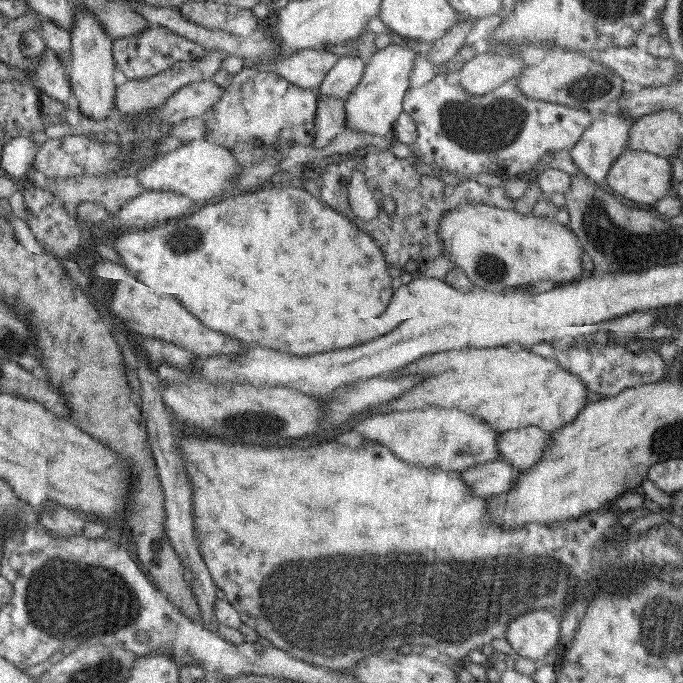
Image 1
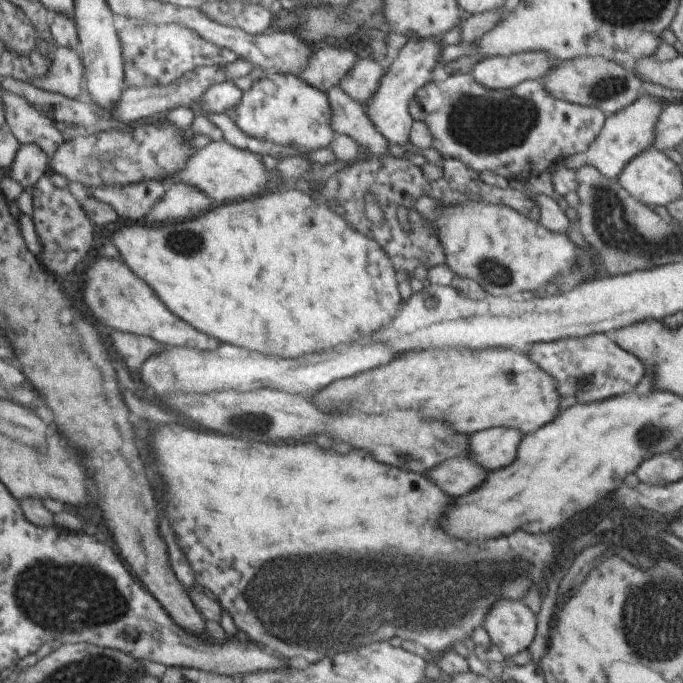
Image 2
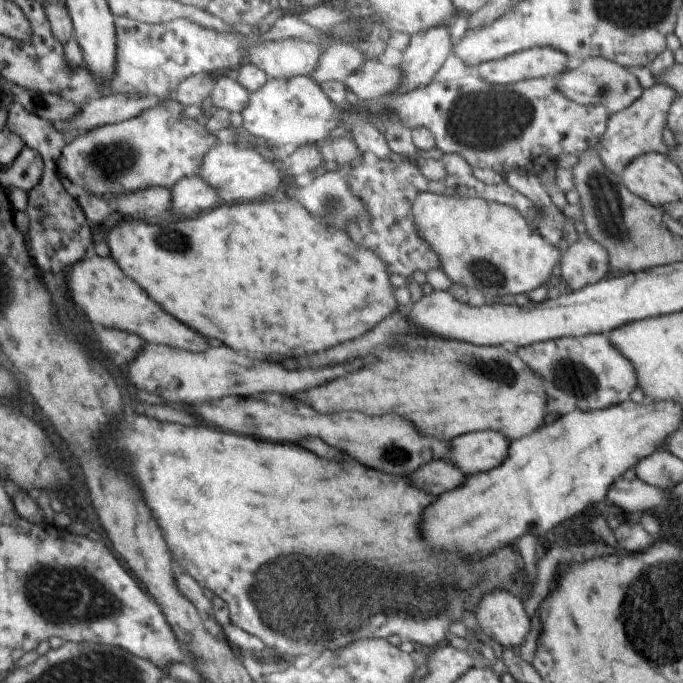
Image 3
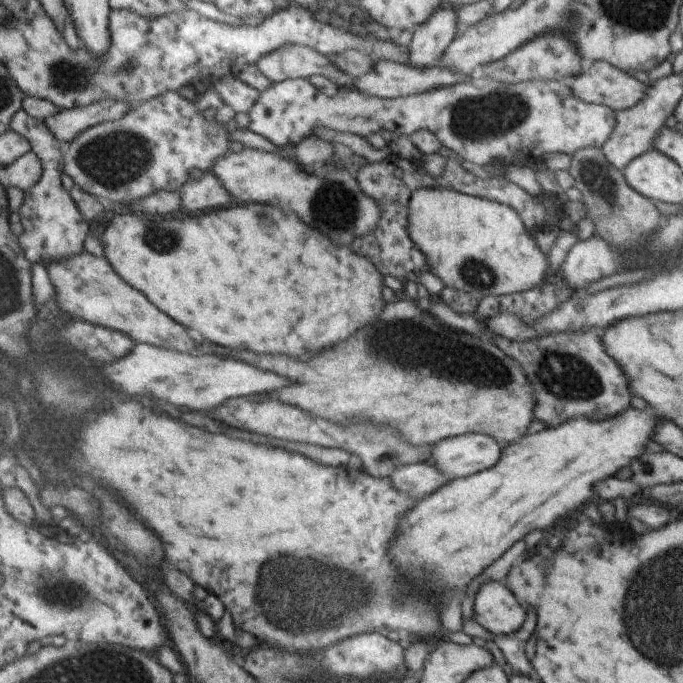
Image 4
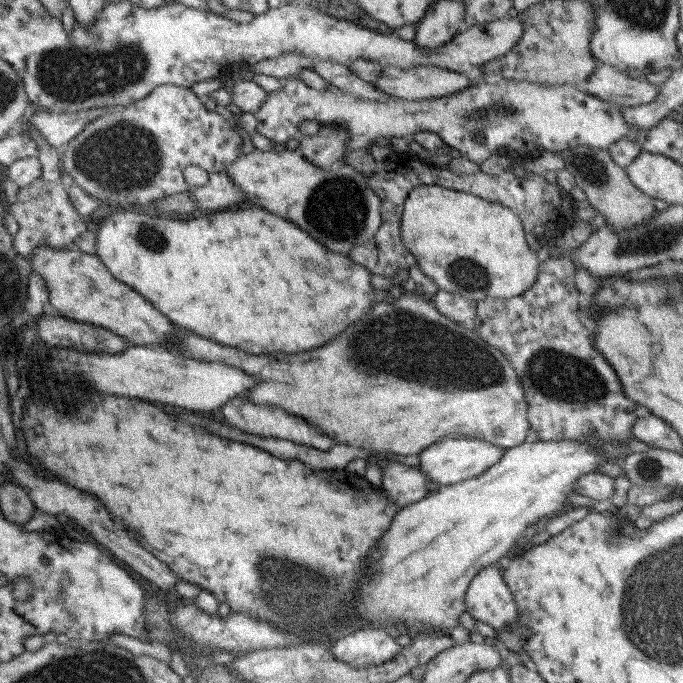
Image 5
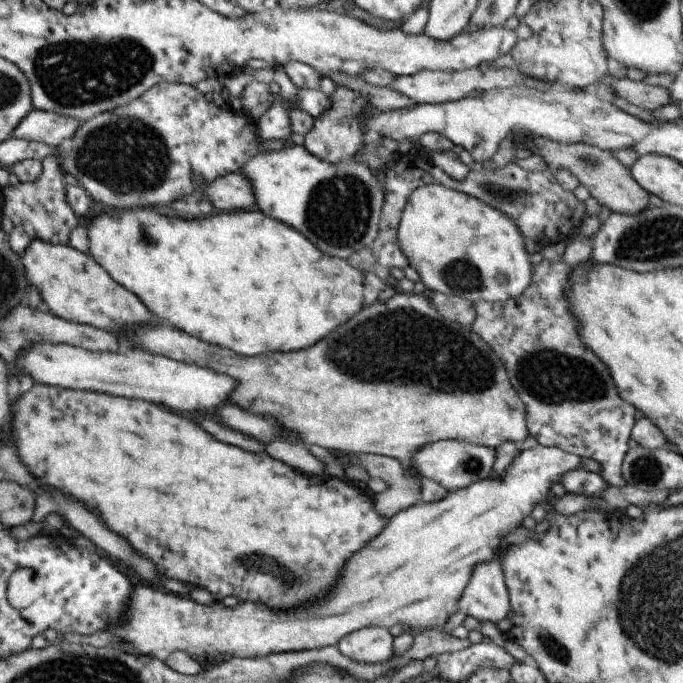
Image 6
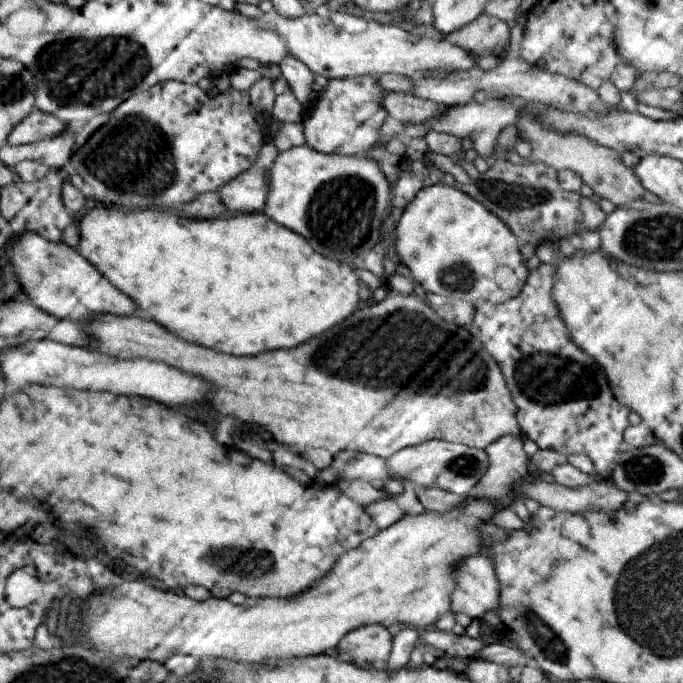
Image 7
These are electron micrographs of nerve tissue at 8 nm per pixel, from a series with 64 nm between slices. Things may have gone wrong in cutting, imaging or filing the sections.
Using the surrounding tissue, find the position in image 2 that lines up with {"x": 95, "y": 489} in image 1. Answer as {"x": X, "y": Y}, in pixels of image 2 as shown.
{"x": 82, "y": 487}

